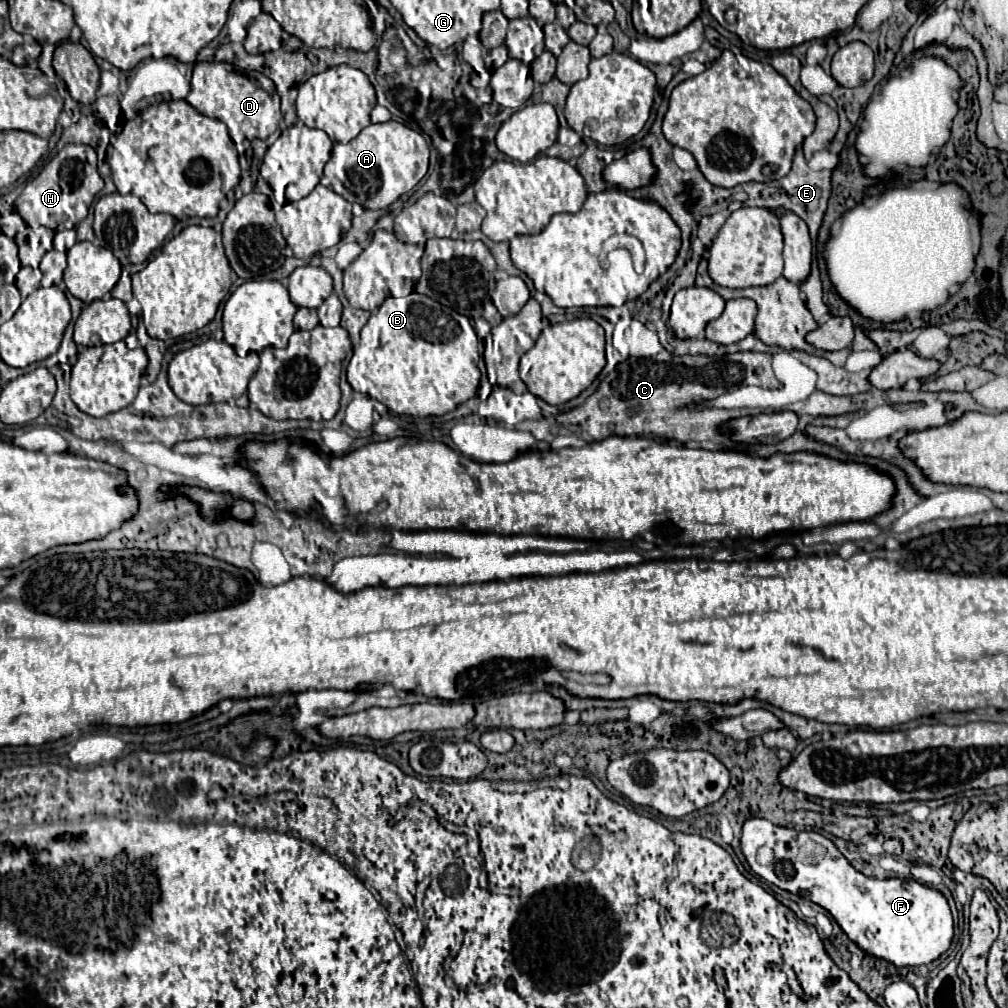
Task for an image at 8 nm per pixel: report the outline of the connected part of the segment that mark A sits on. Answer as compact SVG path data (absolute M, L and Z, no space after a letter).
M395 120L369 124L347 144L335 144L325 166L321 184L343 196L347 202L357 202L371 210L381 210L393 204L401 194L409 192L429 168L430 148L425 138Z

